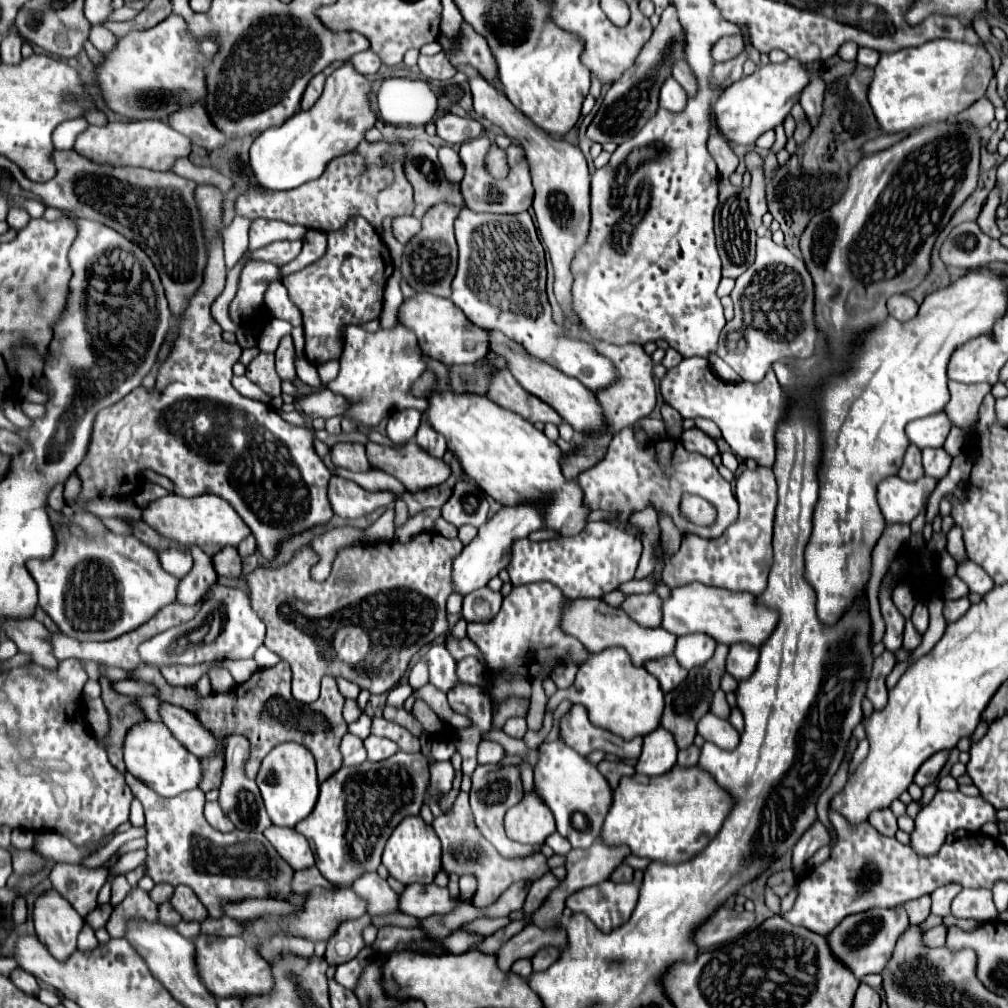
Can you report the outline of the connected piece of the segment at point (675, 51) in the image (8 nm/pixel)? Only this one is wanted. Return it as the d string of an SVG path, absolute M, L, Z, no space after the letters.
M669 5L663 11L661 23L655 27L651 39L641 49L635 67L625 71L625 75L609 87L593 123L587 129L587 135L597 143L621 143L639 133L649 117L655 115L655 109L659 107L659 85L671 77L671 69L677 59L683 59L683 27L679 25L675 5Z

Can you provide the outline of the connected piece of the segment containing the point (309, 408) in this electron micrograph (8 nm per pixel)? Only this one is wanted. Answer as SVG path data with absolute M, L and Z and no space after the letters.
M283 381L281 387L285 393L289 393L293 399L297 399L301 413L309 419L317 419L317 417L329 419L335 415L343 415L343 411L349 407L345 397L329 391L327 387L323 391L315 391L315 393L301 393L299 387L293 385L293 381Z

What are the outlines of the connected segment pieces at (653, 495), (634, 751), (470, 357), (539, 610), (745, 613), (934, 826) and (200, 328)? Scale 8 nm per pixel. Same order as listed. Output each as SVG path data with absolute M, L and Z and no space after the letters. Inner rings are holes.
M633 427L623 429L613 437L607 455L603 461L593 465L591 469L585 469L579 473L579 485L583 489L583 501L589 509L623 509L623 513L633 515L637 511L643 511L653 505L657 513L665 513L673 519L681 535L699 535L703 539L715 539L719 537L737 517L737 499L733 495L731 483L727 483L713 461L709 457L703 457L699 453L687 451L681 441L655 441L655 443L639 443L635 439ZM693 493L707 501L711 501L717 509L717 521L711 527L697 527L689 521L685 521L679 513L679 501L681 495Z
M573 705L559 721L559 737L563 743L571 745L579 755L587 757L591 751L603 751L617 755L621 759L639 759L643 737L633 737L625 741L605 729L591 725L583 705Z
M415 293L411 299L405 299L403 305L399 307L397 321L401 325L407 325L415 333L419 347L427 357L437 359L445 365L475 363L489 353L487 333L471 325L467 317L459 313L459 309L449 299L435 297L433 293Z
M551 583L513 587L511 595L503 599L501 611L489 623L469 623L467 635L483 651L487 667L503 675L521 673L531 681L543 669L543 663L555 655L573 655L577 663L583 663L589 655L587 649L575 637L565 635L559 627L563 601L563 593Z
M689 583L673 589L671 599L663 601L663 627L675 635L707 633L717 643L733 645L737 641L747 641L761 647L775 629L779 613L775 613L775 609L767 609L765 605L755 605L755 597L757 595L753 593L735 593L703 583Z
M937 791L931 803L925 805L915 817L915 827L911 831L909 847L913 847L915 853L919 853L921 857L931 857L941 849L949 833L955 833L957 829L977 831L985 823L995 823L995 825L1001 823L997 819L997 809L993 809L989 801L985 801L983 797L967 797L961 791Z
M215 237L209 249L209 263L203 287L195 293L195 297L191 297L189 307L179 319L177 337L173 341L169 357L163 363L163 367L167 367L167 377L159 377L159 385L155 387L155 391L137 387L127 397L123 397L123 401L97 413L91 433L91 447L87 447L87 457L77 467L77 473L83 481L77 503L83 511L83 499L131 495L139 485L139 471L151 469L171 479L175 495L199 497L203 493L213 493L223 497L249 525L261 553L271 559L277 553L277 545L285 537L301 533L313 525L327 523L333 517L331 503L327 501L327 485L331 473L321 457L315 453L313 433L307 427L287 423L271 405L247 399L233 389L231 367L239 361L241 347L237 343L223 341L223 331L209 311L211 303L221 295L225 287L225 275L227 267L223 259L223 239Z

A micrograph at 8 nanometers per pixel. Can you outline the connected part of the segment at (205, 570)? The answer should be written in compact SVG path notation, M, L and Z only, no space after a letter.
M193 549L193 559L195 559L193 569L187 573L187 577L181 579L179 585L177 601L183 605L195 605L201 599L201 595L209 589L209 585L213 585L219 577L213 567L211 555Z

